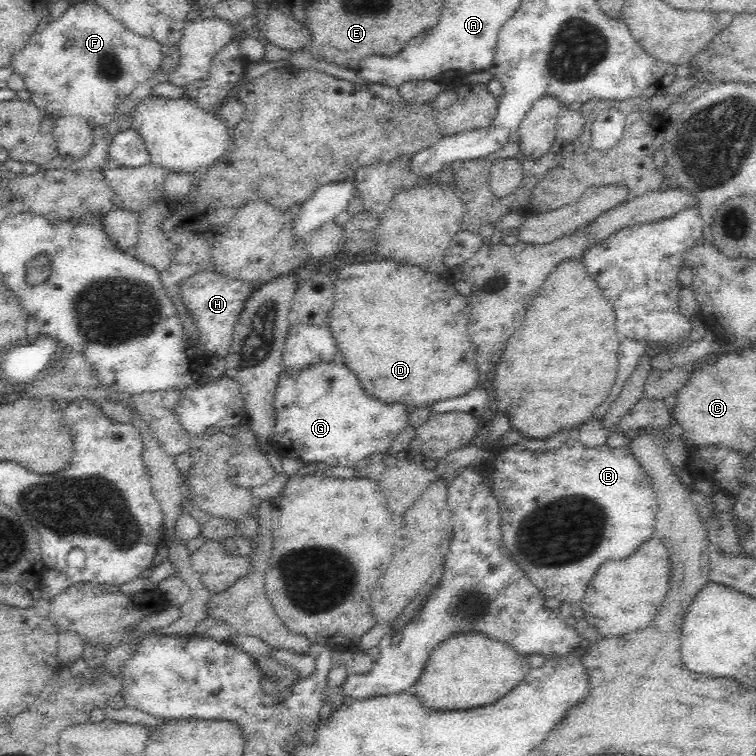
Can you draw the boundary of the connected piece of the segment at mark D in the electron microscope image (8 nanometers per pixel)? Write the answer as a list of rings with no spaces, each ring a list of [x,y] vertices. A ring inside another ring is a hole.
[[[384,260],[346,265],[338,272],[334,280],[334,304],[326,325],[344,364],[360,378],[366,394],[376,396],[380,402],[425,407],[438,400],[464,396],[480,382],[476,346],[472,346],[468,337],[469,310],[470,303],[454,289],[454,284],[418,266]]]

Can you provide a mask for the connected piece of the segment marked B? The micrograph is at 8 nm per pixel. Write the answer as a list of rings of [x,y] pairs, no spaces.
[[[572,438],[558,450],[538,456],[536,453],[528,451],[522,446],[522,442],[519,442],[518,444],[511,444],[508,448],[498,450],[495,460],[490,465],[493,475],[493,493],[499,502],[501,535],[504,546],[506,546],[513,559],[521,566],[521,569],[527,572],[533,585],[541,590],[545,598],[558,599],[562,603],[568,603],[569,605],[578,603],[579,600],[584,598],[592,576],[596,574],[596,570],[606,560],[624,560],[630,554],[634,554],[642,542],[652,539],[657,509],[656,491],[652,488],[650,475],[644,470],[644,467],[640,466],[628,445],[621,448],[611,448],[604,443],[602,446],[592,448],[582,445],[579,440]]]

